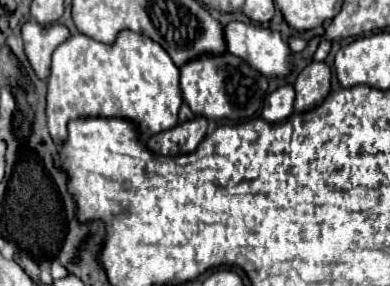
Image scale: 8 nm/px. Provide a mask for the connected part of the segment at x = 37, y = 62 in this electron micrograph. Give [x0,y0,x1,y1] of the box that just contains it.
[22,21,70,81]

